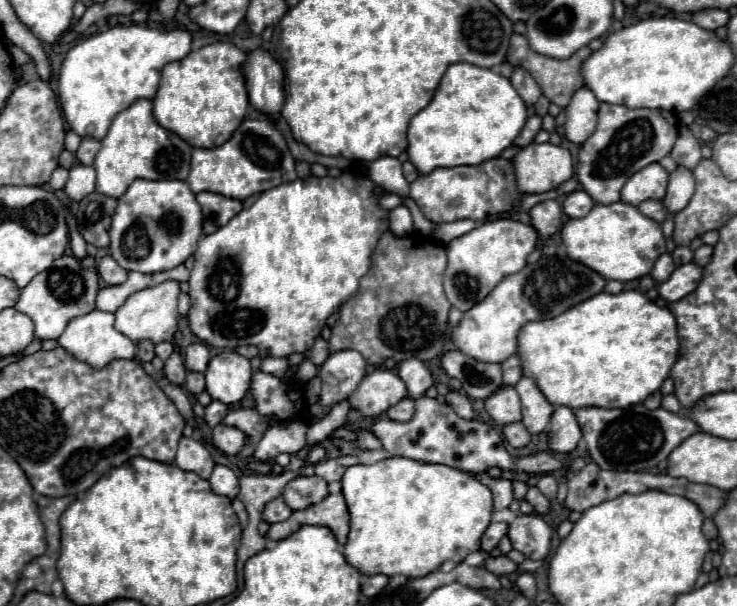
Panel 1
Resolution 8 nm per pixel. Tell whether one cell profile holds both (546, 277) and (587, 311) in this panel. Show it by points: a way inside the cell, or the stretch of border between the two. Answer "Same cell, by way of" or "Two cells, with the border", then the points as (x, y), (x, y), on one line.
Two cells, with the border (517, 353), (520, 330), (528, 322), (557, 318), (566, 310), (572, 308), (572, 306), (577, 306), (604, 291)

